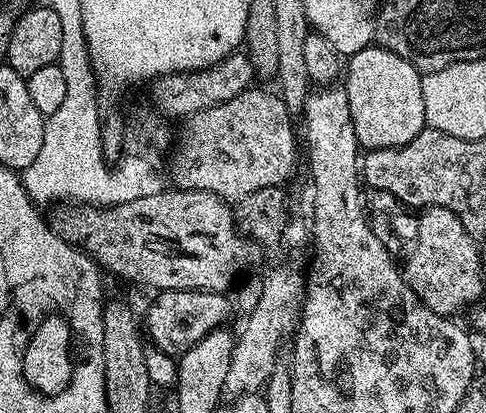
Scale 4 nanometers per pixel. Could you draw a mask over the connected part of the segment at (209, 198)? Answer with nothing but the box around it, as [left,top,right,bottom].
[50,187,253,294]

